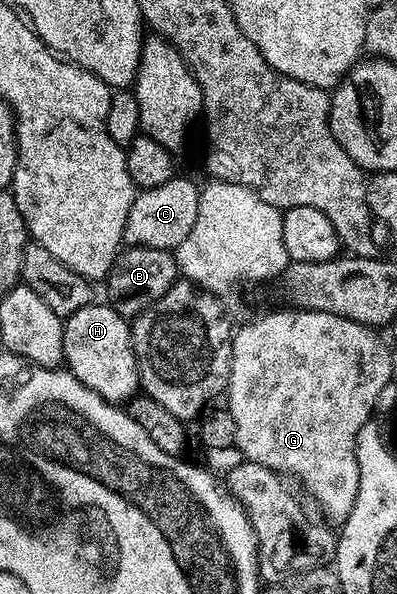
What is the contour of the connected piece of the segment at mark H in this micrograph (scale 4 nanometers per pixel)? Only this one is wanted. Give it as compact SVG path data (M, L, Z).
M91 303L80 307L71 317L65 318L62 334L64 351L62 359L65 368L84 387L96 391L104 401L125 403L139 392L138 360L130 334L131 322L114 310L109 303Z

